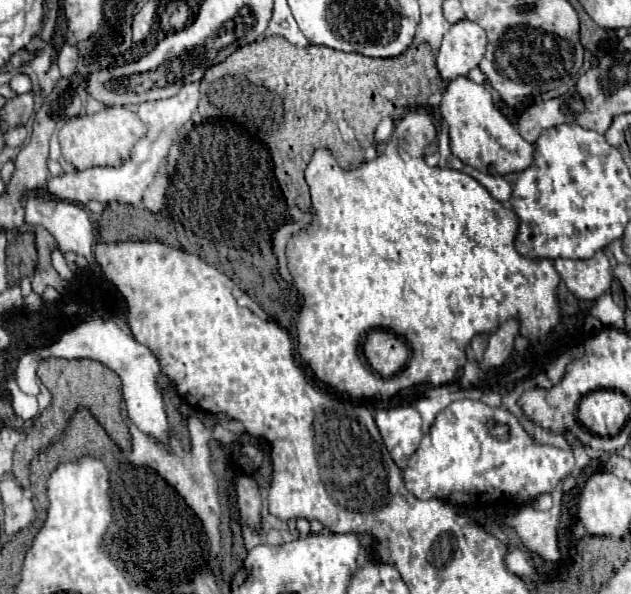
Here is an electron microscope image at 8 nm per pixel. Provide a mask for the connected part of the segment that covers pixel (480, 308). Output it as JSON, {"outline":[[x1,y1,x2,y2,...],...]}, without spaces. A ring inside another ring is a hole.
{"outline":[[408,111,396,123,384,155,378,155,374,161,364,163,358,169,344,171,328,149,318,149,306,167,306,183,310,187,314,211,312,225,306,231,300,231,300,223,292,221,282,225,274,235,274,253,278,257,280,275,288,283,292,283,294,277,294,285,304,297,304,309,296,323,300,359,320,381,338,391,346,391,356,399,374,395,388,399,400,389,420,383,430,383,434,387,446,385,454,381,466,363,464,351,474,335,492,335,502,323,516,319,520,323,518,335,536,343,546,339,562,317,556,295,560,275,552,261,524,257,516,251,516,213,492,199,476,179,461,171,428,167,424,163,422,151,434,141,434,137,436,127,432,115,426,111],[372,329,392,331,412,349,408,365,388,379,372,371,360,357,360,345]]}

